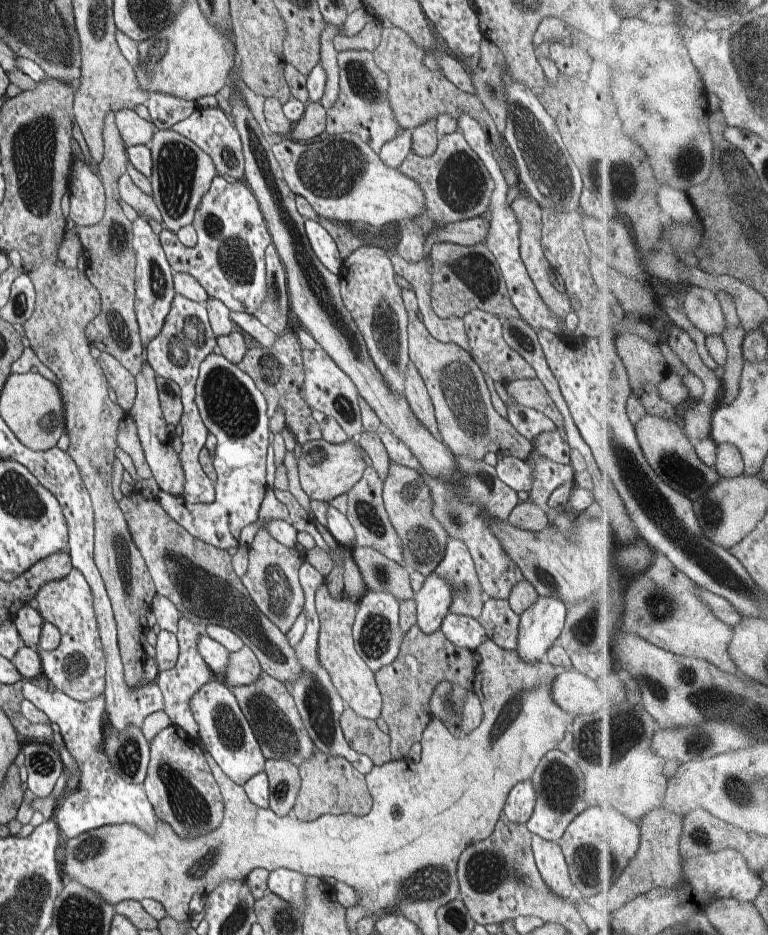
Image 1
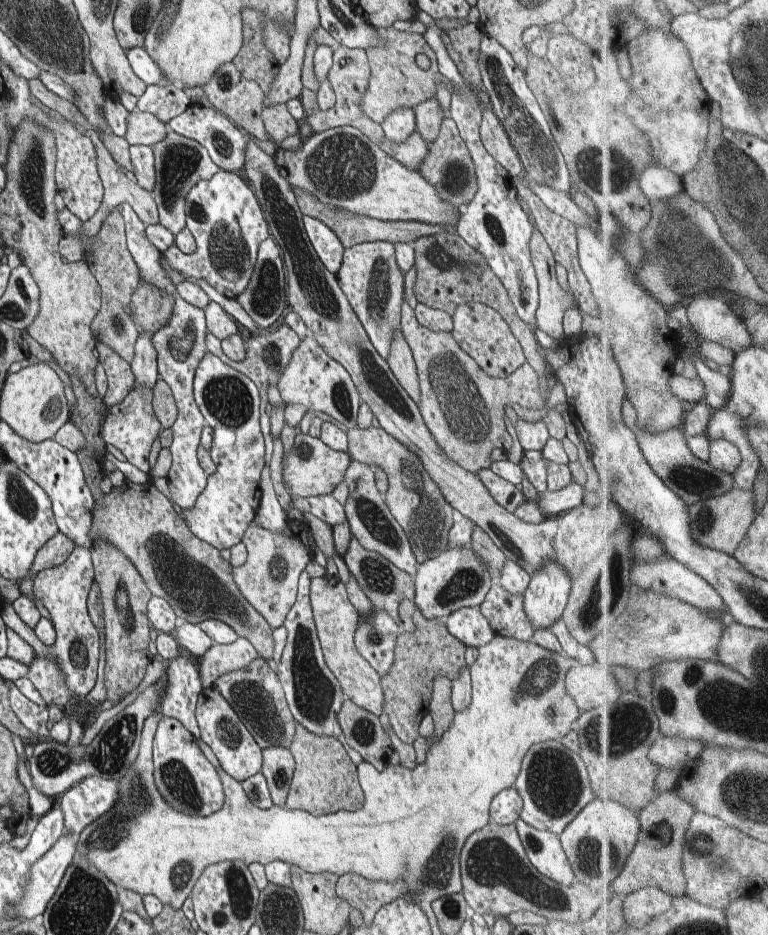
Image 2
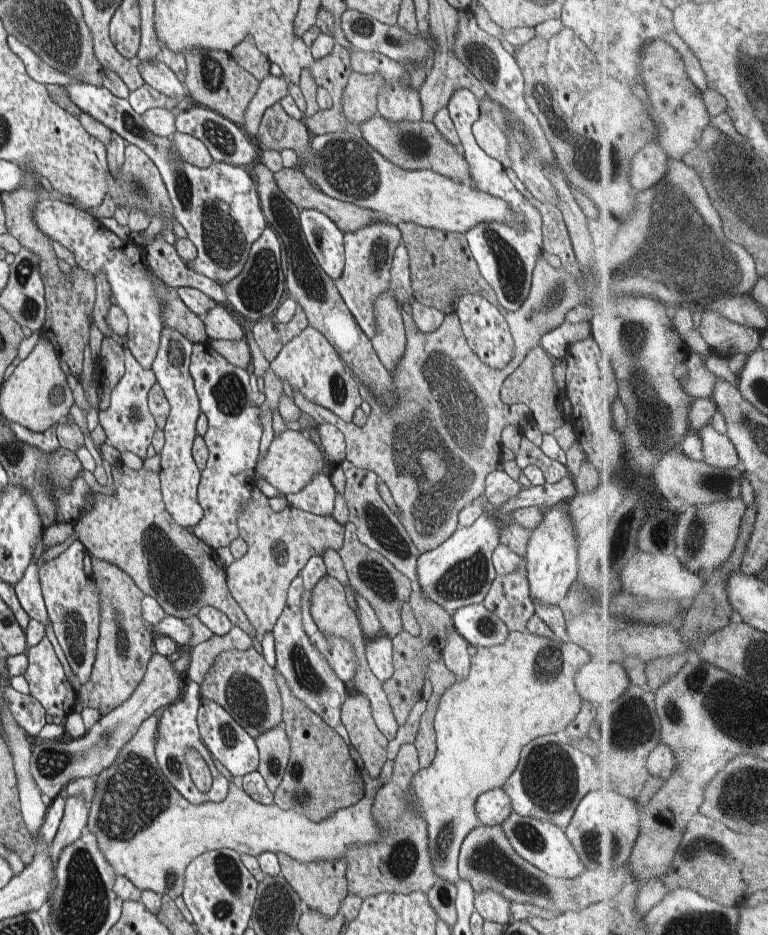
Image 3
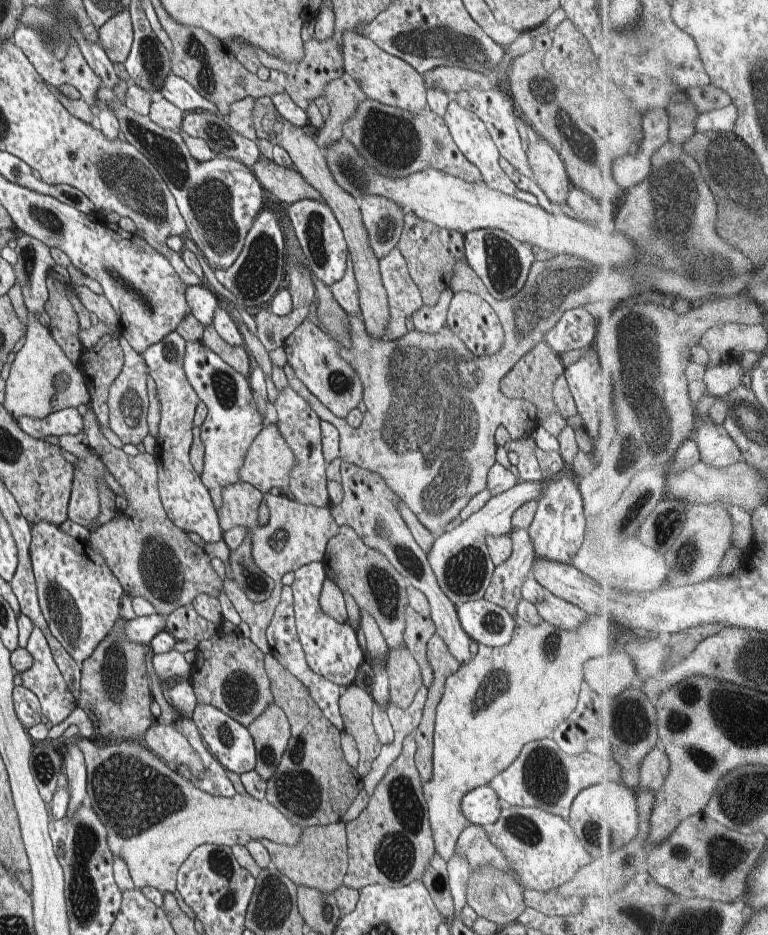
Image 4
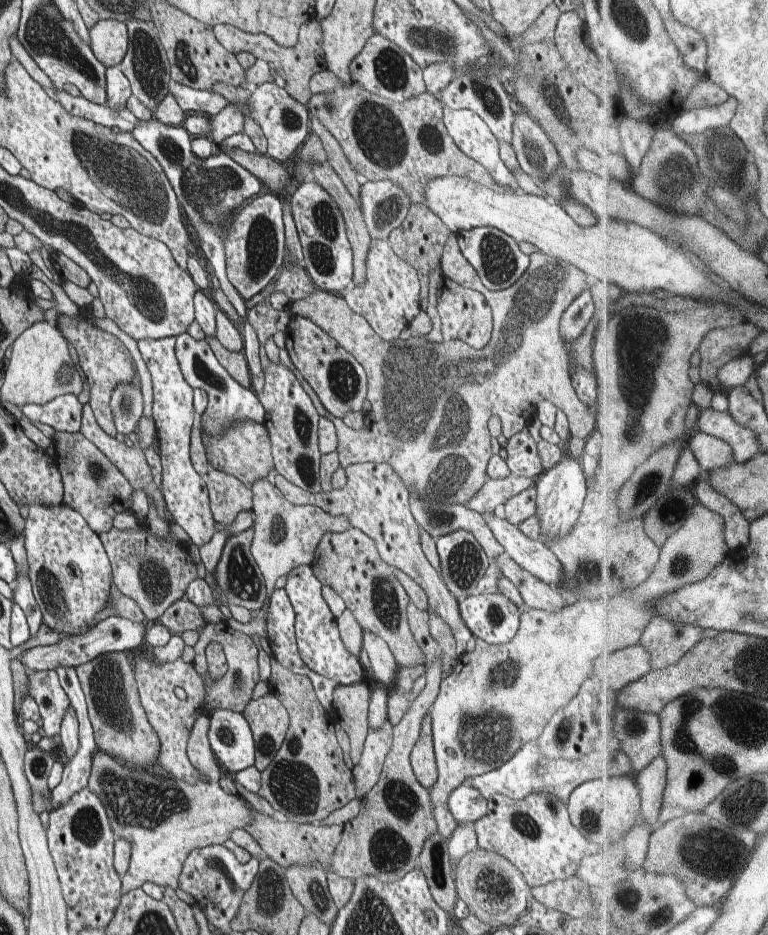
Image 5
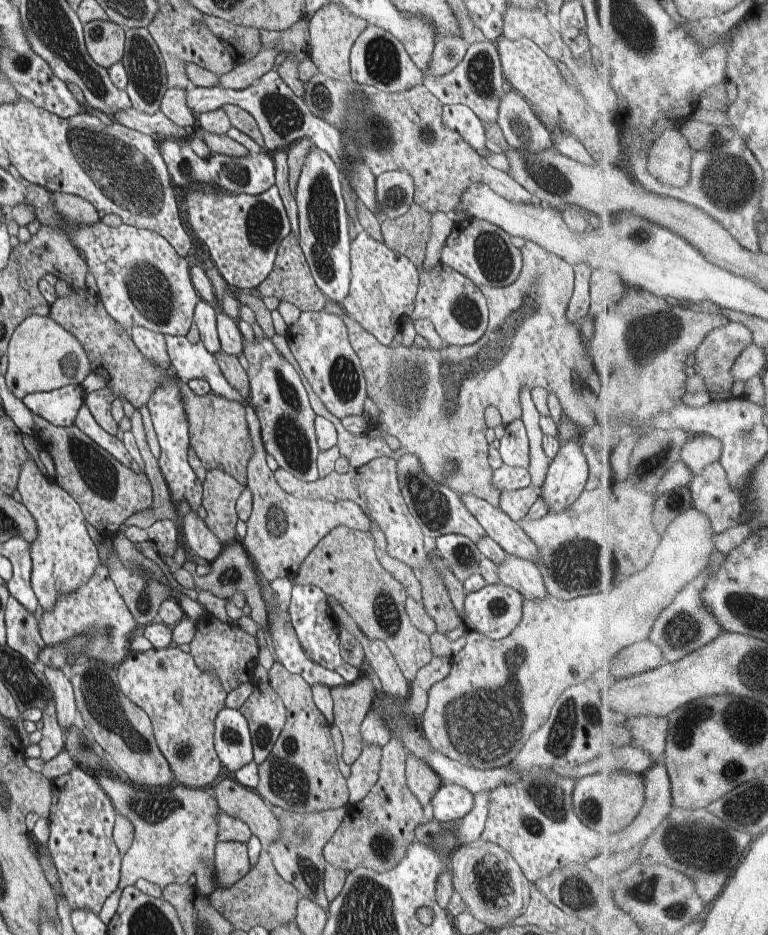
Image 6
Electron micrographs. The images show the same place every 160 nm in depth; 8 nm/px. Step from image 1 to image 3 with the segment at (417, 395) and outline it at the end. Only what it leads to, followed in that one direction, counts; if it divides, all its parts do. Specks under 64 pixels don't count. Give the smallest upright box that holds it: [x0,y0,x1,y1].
[370,292,407,375]

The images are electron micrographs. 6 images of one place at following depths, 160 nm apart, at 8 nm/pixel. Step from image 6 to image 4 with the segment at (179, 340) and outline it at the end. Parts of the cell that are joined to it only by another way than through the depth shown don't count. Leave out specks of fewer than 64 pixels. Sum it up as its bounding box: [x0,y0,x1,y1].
[183,340,264,512]

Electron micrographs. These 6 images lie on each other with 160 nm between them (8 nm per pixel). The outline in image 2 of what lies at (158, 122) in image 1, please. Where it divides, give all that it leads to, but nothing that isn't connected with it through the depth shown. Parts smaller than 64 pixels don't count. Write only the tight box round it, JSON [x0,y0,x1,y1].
[136,82,192,122]

